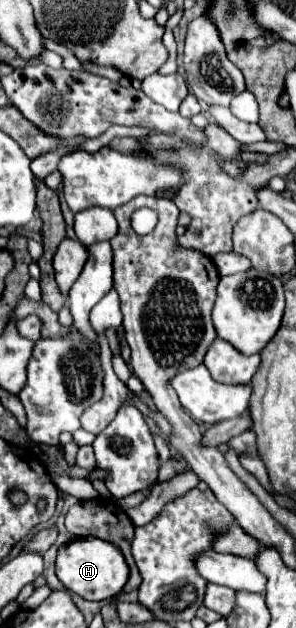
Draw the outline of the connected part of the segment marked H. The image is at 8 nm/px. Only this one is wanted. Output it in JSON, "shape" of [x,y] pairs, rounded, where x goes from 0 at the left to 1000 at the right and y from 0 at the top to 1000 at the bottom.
{"shape":[[[267,857],[199,873],[193,917],[220,936],[280,949],[287,955],[361,955],[395,949],[436,920],[436,901],[395,869],[334,857]]]}

